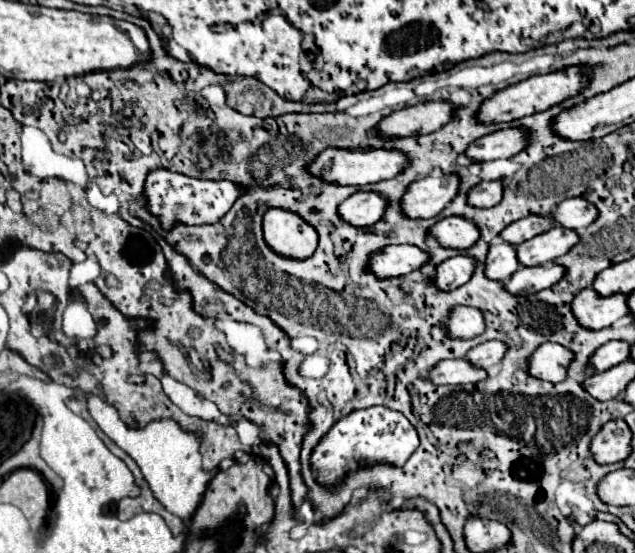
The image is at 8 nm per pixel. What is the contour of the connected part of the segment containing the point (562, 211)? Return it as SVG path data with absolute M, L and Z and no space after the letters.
M568 198L560 202L554 212L554 220L558 226L574 230L590 226L596 220L596 216L598 216L596 206L584 198Z

